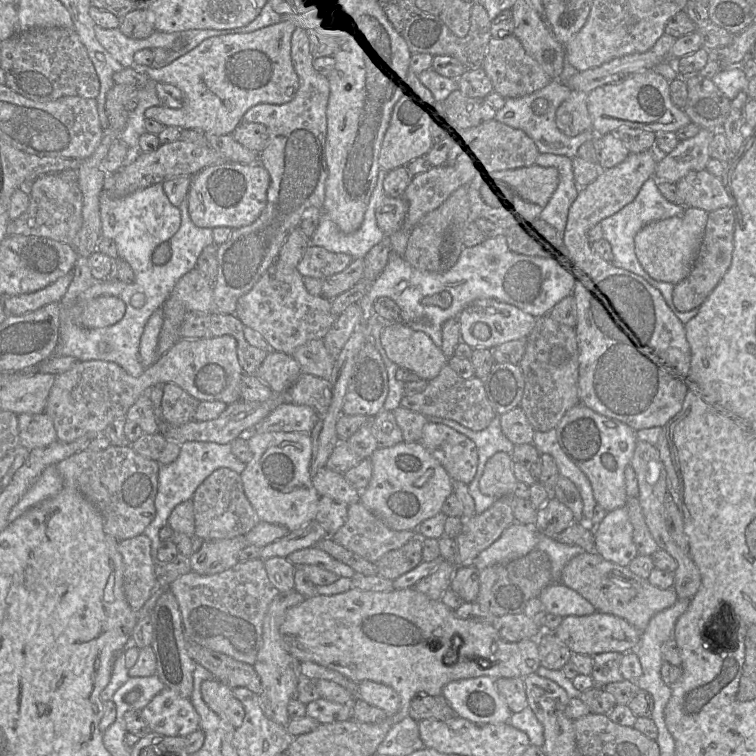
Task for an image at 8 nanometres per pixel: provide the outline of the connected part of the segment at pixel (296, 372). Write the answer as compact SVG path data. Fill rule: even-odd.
M271 351L255 373L273 393L280 393L291 387L301 375L298 362L283 352Z

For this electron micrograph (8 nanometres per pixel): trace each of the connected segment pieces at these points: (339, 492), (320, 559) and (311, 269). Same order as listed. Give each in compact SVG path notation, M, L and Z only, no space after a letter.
M326 467L312 475L312 484L319 496L327 496L347 505L360 501L361 491L349 484L343 474Z
M316 546L295 551L289 554L286 559L295 566L312 565L326 569L336 574L339 578L352 579L356 575L348 565L334 559Z
M309 246L296 270L303 277L325 279L343 271L353 260L348 254L330 252L319 246Z

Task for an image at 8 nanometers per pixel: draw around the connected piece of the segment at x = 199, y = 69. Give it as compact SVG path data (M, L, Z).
M281 21L249 33L211 37L168 65L139 68L149 79L174 85L183 93L180 109L154 106L145 111L145 118L156 120L165 127L229 135L251 107L290 102L299 88L291 59L294 30L292 24Z

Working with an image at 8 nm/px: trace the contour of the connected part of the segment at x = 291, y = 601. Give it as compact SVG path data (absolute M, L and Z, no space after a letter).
M295 590L279 593L273 599L264 617L262 646L253 665L261 682L261 694L259 695L261 709L268 719L283 726L287 726L290 721L288 704L296 696L301 677L301 662L285 649L279 628L286 611L302 603L305 599Z

